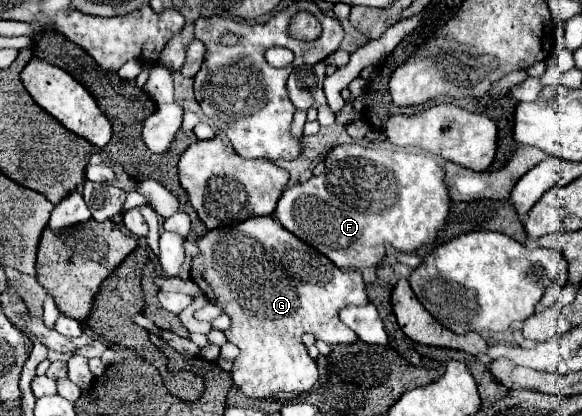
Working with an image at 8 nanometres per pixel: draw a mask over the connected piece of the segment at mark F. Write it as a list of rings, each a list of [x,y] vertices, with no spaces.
[[[340,144],[328,152],[326,170],[320,176],[312,176],[310,180],[284,190],[274,218],[296,238],[328,256],[338,268],[376,266],[384,258],[386,242],[398,252],[416,252],[420,246],[428,246],[436,240],[450,214],[450,194],[444,178],[444,166],[424,154]]]

